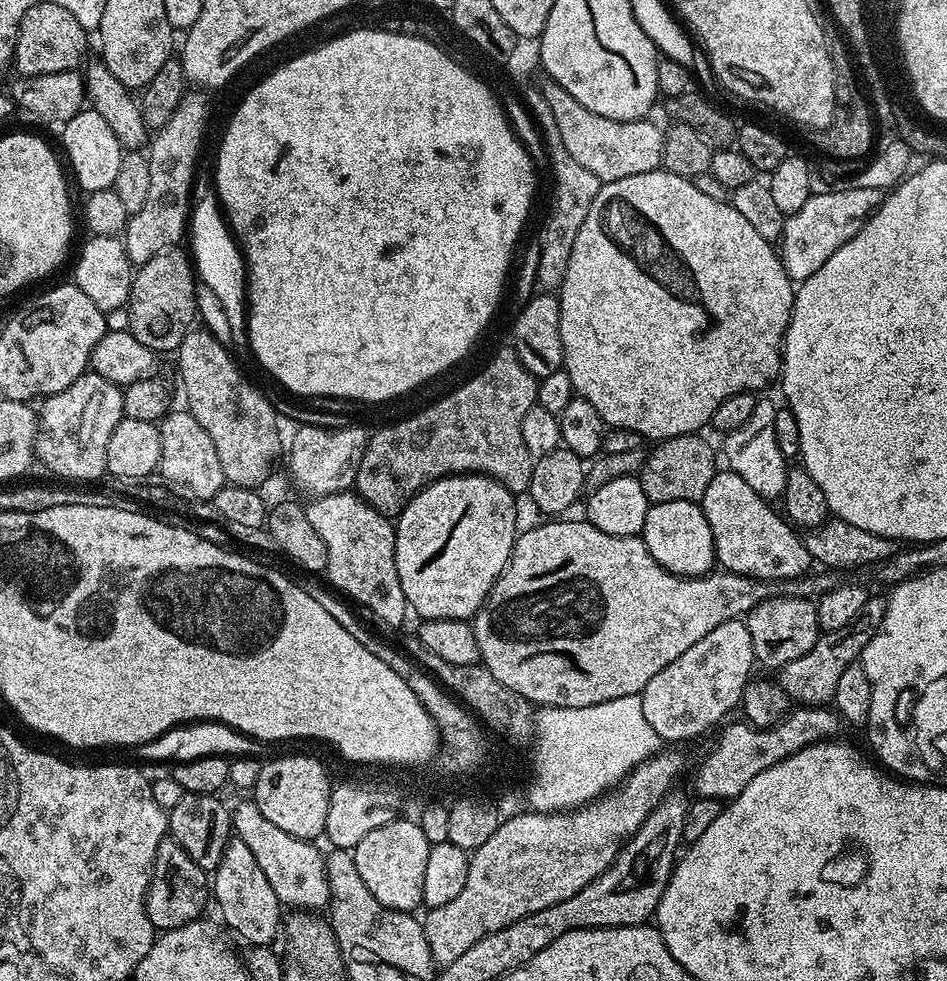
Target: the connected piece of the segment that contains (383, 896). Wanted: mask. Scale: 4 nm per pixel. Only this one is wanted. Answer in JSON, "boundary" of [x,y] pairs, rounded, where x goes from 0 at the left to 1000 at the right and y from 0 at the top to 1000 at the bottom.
{"boundary":[[[419,834],[408,838],[408,842],[399,842],[399,846],[391,846],[382,858],[371,865],[374,879],[378,883],[378,891],[382,891],[382,899],[386,899],[386,907],[403,919],[403,924],[415,926],[421,930],[438,931],[446,922],[446,895],[450,892],[450,875],[452,874],[453,858],[438,835],[427,836]]]}

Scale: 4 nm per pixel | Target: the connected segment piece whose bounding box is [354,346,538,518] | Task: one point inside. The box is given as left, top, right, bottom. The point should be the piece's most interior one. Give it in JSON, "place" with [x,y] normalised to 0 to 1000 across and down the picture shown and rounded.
{"place":[504,437]}

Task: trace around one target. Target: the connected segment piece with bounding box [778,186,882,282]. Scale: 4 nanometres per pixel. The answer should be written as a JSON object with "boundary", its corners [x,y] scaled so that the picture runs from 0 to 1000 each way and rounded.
{"boundary":[[[897,190],[897,192],[883,192],[880,196],[874,195],[859,195],[857,200],[851,202],[847,214],[831,217],[828,233],[822,246],[822,258],[830,279],[838,287],[855,283],[855,279],[860,279],[860,275],[870,275],[872,263],[876,263],[881,259],[881,255],[892,252],[898,247],[898,243],[902,243],[902,239],[906,239],[906,234],[910,234],[910,230],[916,224],[920,220],[926,219],[931,211],[931,196],[928,192]]]}

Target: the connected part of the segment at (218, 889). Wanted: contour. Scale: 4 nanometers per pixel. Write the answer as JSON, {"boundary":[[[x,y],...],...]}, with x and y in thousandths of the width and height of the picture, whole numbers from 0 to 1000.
{"boundary":[[[248,854],[241,857],[239,866],[234,871],[234,879],[230,879],[227,890],[223,894],[222,909],[226,914],[226,922],[232,925],[231,937],[246,951],[249,949],[251,953],[267,958],[265,961],[270,964],[286,963],[288,961],[286,958],[295,950],[297,953],[296,916],[285,904],[281,891],[277,891],[277,883],[272,883],[268,871],[260,863],[260,858]]]}

